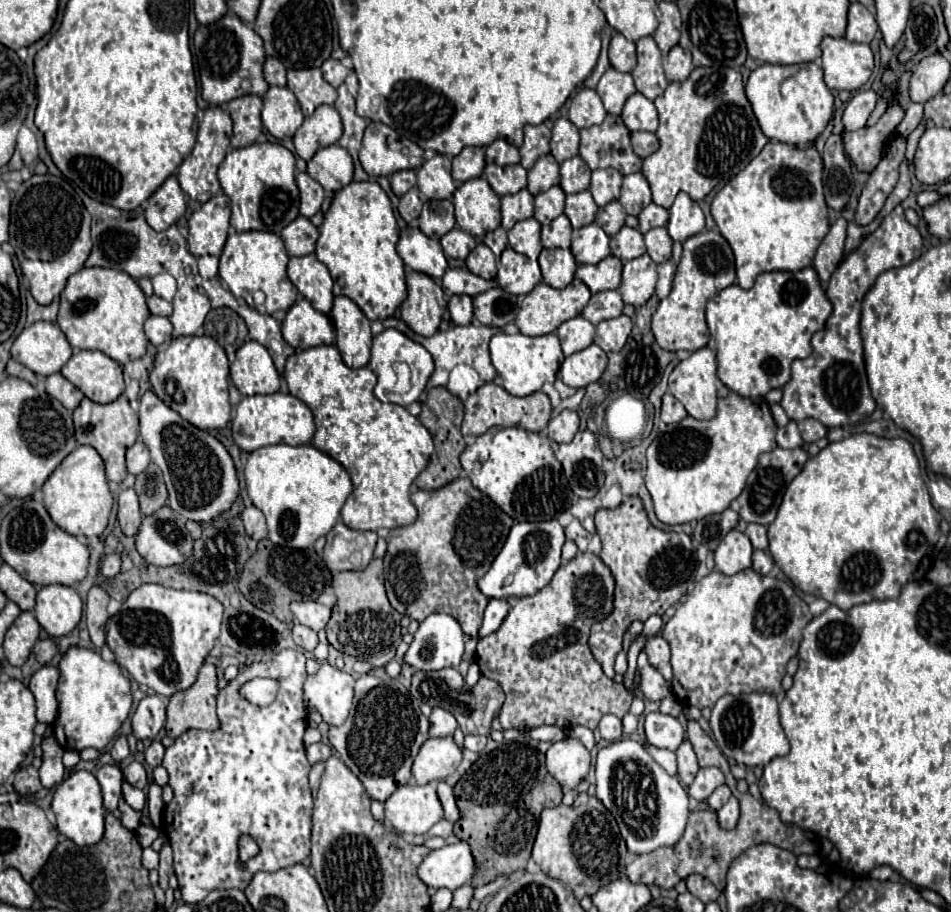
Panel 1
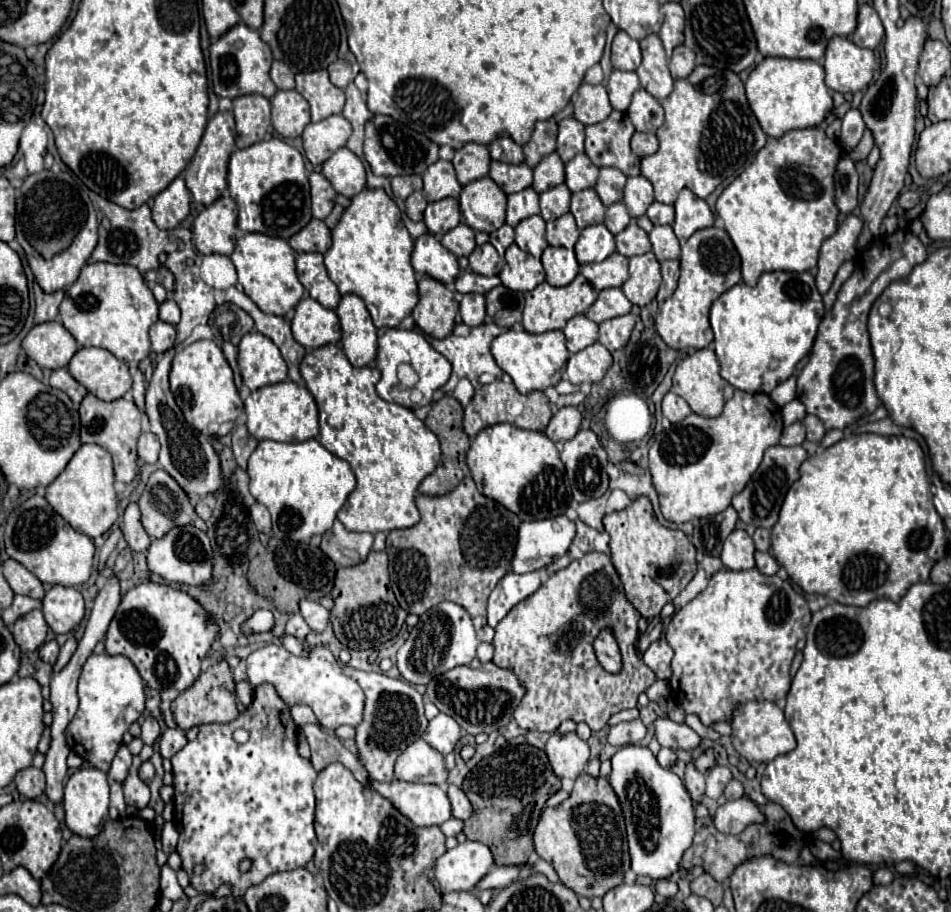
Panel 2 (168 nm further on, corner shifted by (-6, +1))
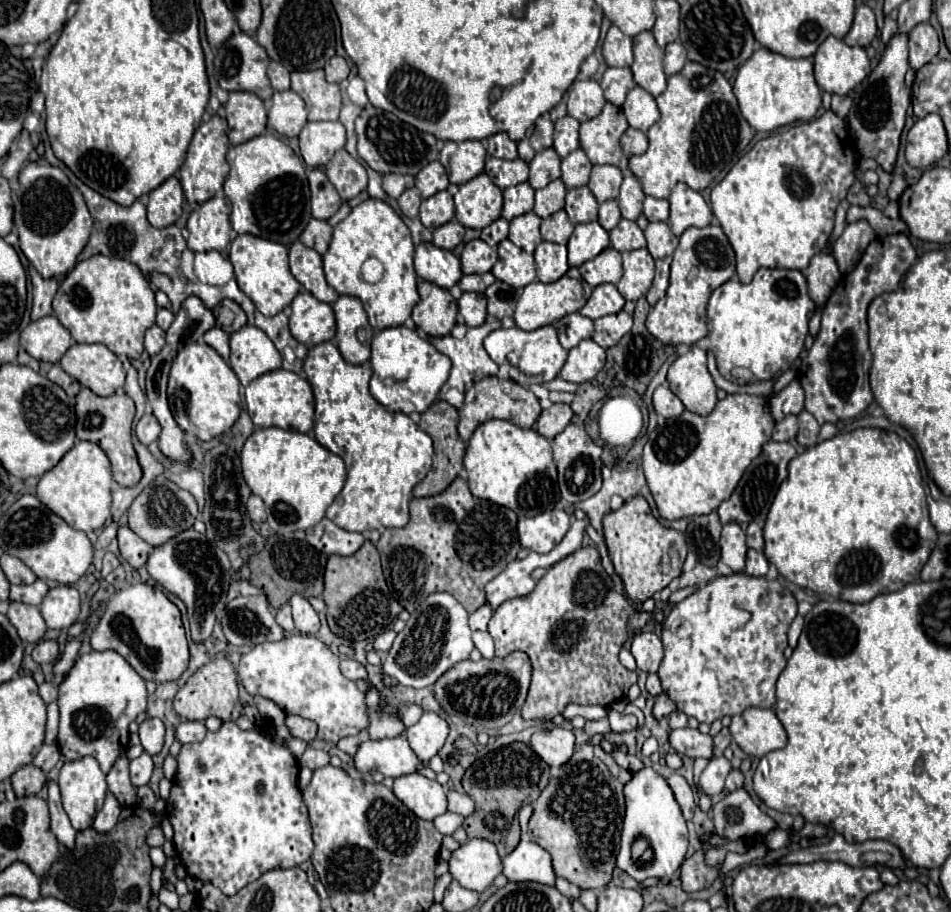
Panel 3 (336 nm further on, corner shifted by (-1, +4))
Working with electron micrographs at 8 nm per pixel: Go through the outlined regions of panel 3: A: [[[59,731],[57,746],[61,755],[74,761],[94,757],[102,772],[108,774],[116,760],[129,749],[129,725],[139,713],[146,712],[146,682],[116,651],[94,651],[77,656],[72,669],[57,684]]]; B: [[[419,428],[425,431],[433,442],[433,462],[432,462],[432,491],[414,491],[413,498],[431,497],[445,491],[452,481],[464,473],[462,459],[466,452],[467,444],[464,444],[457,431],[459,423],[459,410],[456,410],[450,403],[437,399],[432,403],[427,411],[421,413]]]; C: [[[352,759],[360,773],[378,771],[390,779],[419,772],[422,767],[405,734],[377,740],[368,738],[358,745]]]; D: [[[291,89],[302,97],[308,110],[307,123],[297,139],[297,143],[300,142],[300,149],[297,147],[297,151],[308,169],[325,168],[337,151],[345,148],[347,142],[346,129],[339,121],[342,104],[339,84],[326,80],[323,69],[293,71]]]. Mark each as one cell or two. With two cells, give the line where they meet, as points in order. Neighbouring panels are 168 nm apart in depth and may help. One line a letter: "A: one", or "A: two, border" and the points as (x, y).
A: one
B: one
C: one
D: two, border (338, 120), (310, 120), (307, 122)

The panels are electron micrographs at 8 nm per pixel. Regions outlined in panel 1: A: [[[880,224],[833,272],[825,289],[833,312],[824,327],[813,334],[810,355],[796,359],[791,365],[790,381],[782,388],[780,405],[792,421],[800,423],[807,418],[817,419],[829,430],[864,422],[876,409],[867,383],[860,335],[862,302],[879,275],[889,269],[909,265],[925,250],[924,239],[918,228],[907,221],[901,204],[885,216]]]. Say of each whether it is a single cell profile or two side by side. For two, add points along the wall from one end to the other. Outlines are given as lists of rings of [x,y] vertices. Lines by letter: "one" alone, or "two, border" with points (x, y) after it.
A: one

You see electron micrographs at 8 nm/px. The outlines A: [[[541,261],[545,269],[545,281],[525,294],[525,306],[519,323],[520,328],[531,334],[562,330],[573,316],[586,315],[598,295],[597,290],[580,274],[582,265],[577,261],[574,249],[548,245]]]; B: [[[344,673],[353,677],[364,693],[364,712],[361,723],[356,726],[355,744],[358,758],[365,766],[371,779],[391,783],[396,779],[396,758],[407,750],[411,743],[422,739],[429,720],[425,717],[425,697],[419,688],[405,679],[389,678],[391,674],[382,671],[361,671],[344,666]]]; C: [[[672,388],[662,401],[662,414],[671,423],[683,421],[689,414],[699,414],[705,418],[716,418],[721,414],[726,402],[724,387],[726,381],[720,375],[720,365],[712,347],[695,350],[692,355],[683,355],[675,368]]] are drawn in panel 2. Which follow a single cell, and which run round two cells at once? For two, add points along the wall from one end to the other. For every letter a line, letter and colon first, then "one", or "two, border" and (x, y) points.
A: two, border (579, 274), (569, 283), (562, 286), (550, 285), (545, 281)
B: one
C: two, border (670, 391), (676, 393), (690, 407), (692, 412)

